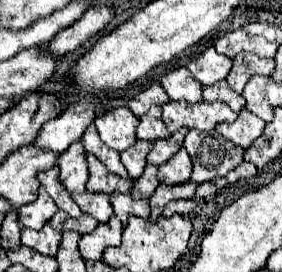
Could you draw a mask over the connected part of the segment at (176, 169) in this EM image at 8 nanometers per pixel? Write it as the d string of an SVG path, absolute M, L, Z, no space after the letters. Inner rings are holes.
M182 147L166 163L162 163L158 167L158 181L166 183L166 185L178 185L178 183L188 181L190 173L192 173L192 161L190 161L186 149Z

